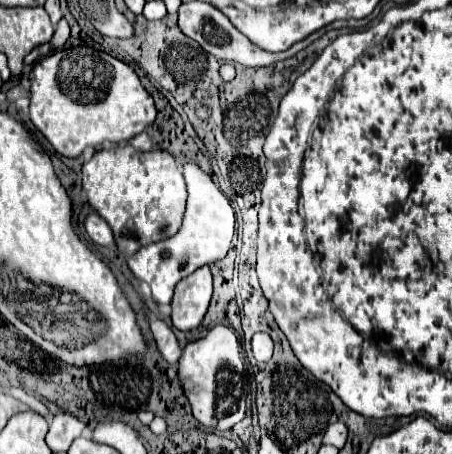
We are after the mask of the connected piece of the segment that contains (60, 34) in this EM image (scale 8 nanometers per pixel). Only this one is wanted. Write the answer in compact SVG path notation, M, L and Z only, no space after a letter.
M61 19L61 21L57 23L55 35L53 35L53 39L49 41L49 45L53 45L55 49L59 49L59 47L63 47L63 43L65 43L67 39L69 39L69 25L67 25L65 19Z

